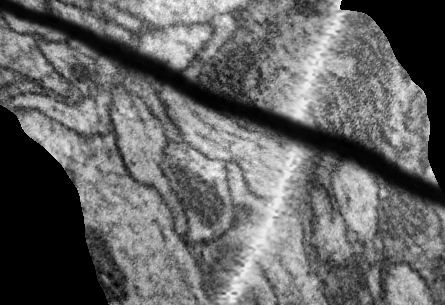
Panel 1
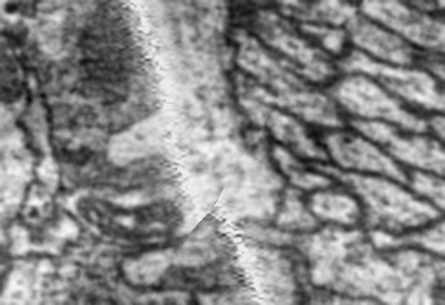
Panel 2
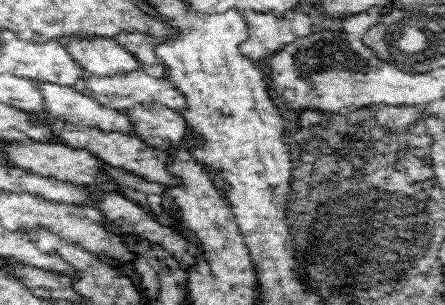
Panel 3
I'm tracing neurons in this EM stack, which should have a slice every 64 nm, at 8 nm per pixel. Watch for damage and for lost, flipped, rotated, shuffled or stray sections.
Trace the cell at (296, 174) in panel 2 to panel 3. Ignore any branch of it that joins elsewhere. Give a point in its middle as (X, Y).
(122, 91)

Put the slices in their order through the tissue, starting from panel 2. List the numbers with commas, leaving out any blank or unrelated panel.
2, 3, 1

